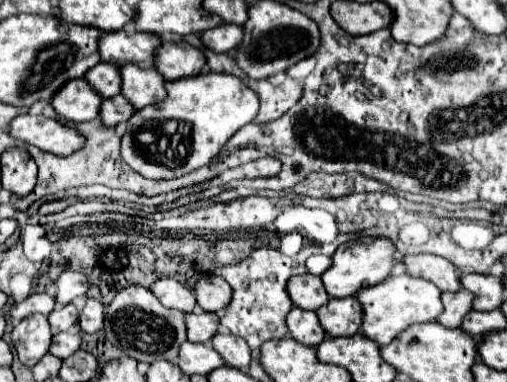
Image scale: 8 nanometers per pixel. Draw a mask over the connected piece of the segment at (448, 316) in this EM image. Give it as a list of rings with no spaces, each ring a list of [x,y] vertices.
[[[460,289],[456,293],[442,293],[442,301],[444,301],[444,313],[438,317],[438,321],[444,327],[454,329],[460,327],[464,315],[472,311],[474,295],[466,289]]]

